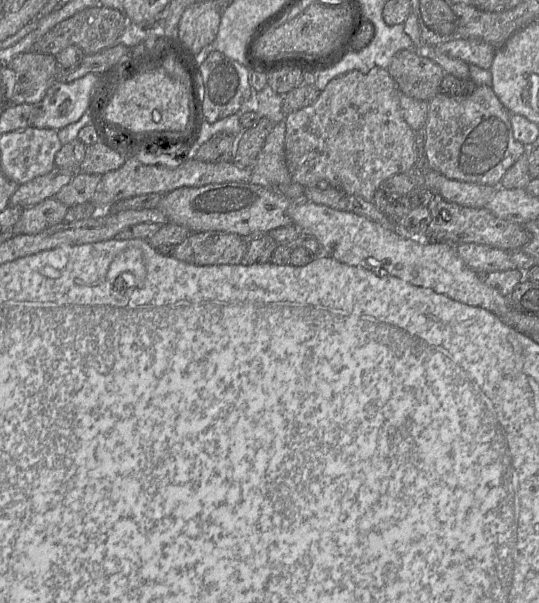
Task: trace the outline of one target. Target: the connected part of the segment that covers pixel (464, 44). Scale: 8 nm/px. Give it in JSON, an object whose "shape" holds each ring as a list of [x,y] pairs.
{"shape":[[[461,38],[435,46],[436,50],[450,58],[457,58],[469,65],[488,70],[493,63],[495,47],[481,39]]]}

